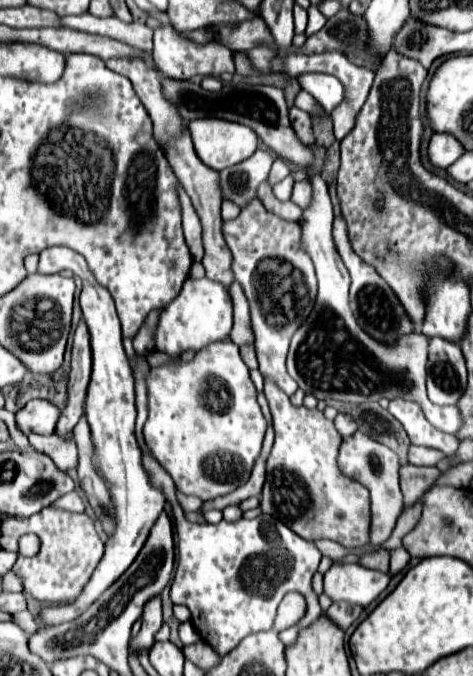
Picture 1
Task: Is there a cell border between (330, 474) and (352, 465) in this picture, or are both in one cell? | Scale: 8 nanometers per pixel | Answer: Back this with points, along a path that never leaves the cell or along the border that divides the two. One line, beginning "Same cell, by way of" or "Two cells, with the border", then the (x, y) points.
Two cells, with the border (342, 439), (338, 455), (339, 468), (350, 479), (353, 478), (353, 480), (366, 486), (370, 492), (370, 543)

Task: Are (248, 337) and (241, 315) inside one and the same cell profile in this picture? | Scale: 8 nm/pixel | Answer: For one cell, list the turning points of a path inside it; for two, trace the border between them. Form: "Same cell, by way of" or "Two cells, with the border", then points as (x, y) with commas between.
Same cell, by way of (241, 326)

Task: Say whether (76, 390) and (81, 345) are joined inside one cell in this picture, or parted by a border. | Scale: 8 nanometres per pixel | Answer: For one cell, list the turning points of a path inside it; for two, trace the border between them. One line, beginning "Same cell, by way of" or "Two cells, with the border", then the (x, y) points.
Same cell, by way of (83, 381)

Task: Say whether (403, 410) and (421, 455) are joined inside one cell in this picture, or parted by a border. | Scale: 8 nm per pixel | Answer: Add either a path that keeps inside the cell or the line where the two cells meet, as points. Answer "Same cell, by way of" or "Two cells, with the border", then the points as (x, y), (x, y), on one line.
Two cells, with the border (412, 445), (436, 448), (442, 450), (447, 456)

